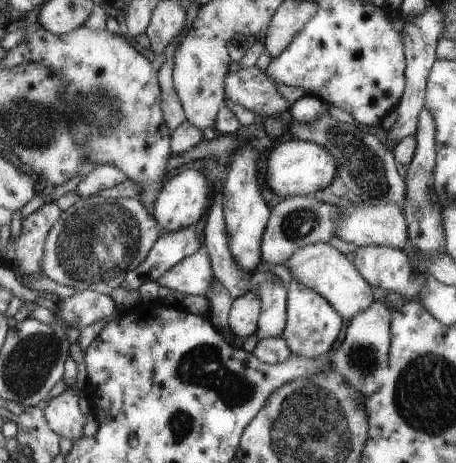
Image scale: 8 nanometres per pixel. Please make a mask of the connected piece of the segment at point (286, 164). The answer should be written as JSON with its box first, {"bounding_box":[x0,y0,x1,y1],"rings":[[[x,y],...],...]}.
{"bounding_box":[263,137,336,199],"rings":[[[290,137],[290,140],[277,141],[269,151],[263,182],[277,199],[293,195],[311,195],[316,190],[325,189],[336,172],[335,157],[324,147],[311,141]]]}

